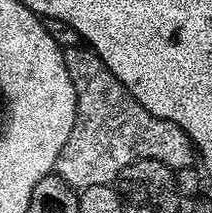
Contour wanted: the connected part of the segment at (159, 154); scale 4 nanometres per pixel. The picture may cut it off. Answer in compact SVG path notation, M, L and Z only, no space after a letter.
M85 44L63 49L64 67L68 67L68 75L72 79L72 87L76 87L76 119L72 127L72 135L68 135L68 143L60 151L54 164L57 176L65 179L71 189L81 191L97 185L110 185L117 182L120 171L128 167L128 163L136 163L140 159L156 159L169 169L179 171L191 168L196 161L194 142L179 125L168 119L160 119L148 112L139 101L108 71L108 67L94 54L93 49Z

